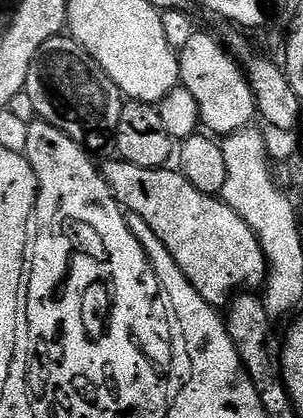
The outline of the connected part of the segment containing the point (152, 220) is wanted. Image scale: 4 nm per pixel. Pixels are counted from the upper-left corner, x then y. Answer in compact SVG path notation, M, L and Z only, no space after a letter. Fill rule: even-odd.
M120 159L112 160L103 165L103 172L117 202L122 209L139 215L155 231L198 298L216 307L228 306L234 295L264 286L265 251L249 224L231 206L196 189L176 168L148 169Z

